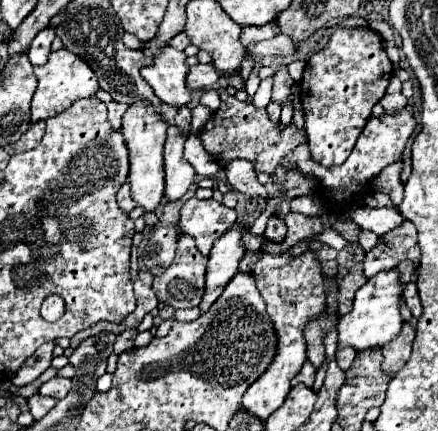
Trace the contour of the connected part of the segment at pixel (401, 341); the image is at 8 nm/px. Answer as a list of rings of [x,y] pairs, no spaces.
[[[404,324],[402,332],[382,348],[382,352],[384,352],[384,366],[382,368],[386,368],[390,372],[390,376],[396,374],[408,362],[412,340],[414,340],[414,328],[410,324]]]

